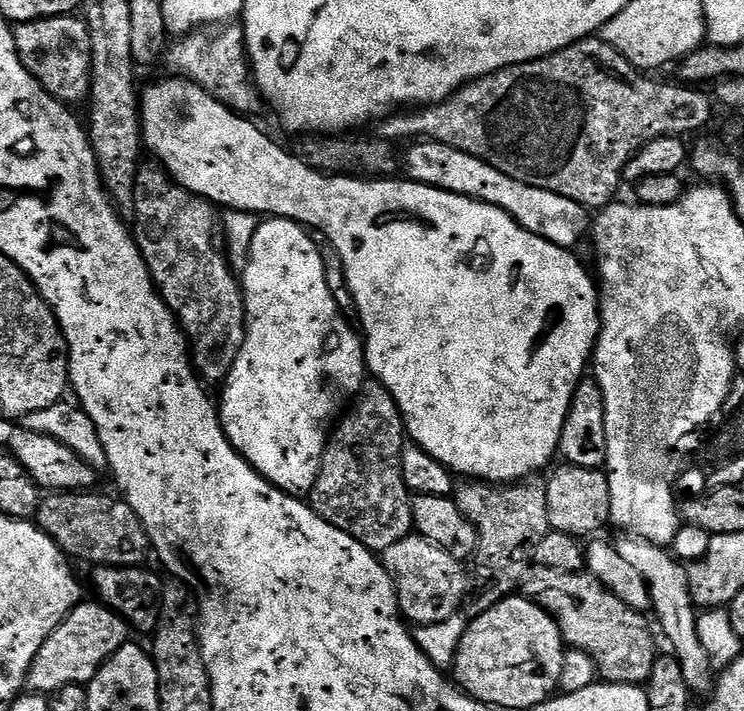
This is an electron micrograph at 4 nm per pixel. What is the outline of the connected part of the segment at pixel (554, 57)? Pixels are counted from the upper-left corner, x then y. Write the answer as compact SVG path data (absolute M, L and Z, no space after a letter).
M589 38L587 40L579 40L577 44L571 44L569 48L563 48L562 50L558 50L554 54L550 54L549 56L544 56L540 60L531 60L530 62L526 62L525 64L515 64L514 66L510 66L509 68L503 68L502 70L498 70L494 74L490 74L489 76L483 76L480 80L473 80L467 86L460 88L457 90L453 96L449 96L447 100L443 100L442 103L435 105L435 106L424 106L421 107L419 110L408 110L405 116L392 116L396 114L388 114L383 117L379 121L378 127L378 135L381 140L391 140L393 142L401 142L400 140L408 140L407 142L415 141L417 138L423 138L425 141L428 142L435 142L438 144L445 144L446 146L454 146L454 150L462 150L466 154L474 154L474 158L482 158L482 162L490 162L490 166L494 166L494 170L502 170L506 174L510 174L510 178L518 178L518 182L526 182L526 186L538 186L542 190L550 190L554 194L562 194L562 198L570 198L574 202L578 202L584 208L589 210L599 210L605 208L606 205L613 203L617 199L616 191L619 190L620 184L622 185L622 177L624 174L624 167L630 162L630 158L633 154L639 150L642 146L646 146L652 140L658 140L662 136L671 136L673 138L684 138L687 137L687 132L696 132L699 128L704 128L707 126L708 123L712 120L712 106L714 107L714 100L711 95L708 96L701 90L699 87L696 86L685 86L683 83L674 82L674 84L659 84L656 80L651 80L651 75L645 74L641 69L638 69L632 65L629 60L622 55L621 52L618 50L614 50L614 46L610 46L605 40L599 38Z

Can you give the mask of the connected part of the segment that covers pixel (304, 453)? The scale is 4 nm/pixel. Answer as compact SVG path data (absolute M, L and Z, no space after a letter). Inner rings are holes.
M268 218L257 223L248 258L242 268L246 321L244 341L228 379L222 385L224 397L218 400L220 425L228 435L228 441L255 472L269 480L275 488L297 498L307 497L316 485L330 429L349 401L359 393L366 379L361 337L340 313L343 312L341 305L336 303L326 282L320 244L312 241L312 236L309 229L295 220Z

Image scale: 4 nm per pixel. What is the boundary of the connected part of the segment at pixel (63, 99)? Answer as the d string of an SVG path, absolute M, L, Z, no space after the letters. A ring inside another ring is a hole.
M79 15L55 16L45 20L35 20L19 25L15 29L16 49L30 74L42 85L55 100L65 106L73 106L79 100L87 101L91 90L91 40L85 21Z

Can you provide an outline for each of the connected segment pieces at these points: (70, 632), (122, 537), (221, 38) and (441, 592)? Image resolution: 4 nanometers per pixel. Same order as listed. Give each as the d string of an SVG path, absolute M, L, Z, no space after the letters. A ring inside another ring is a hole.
M81 602L72 609L70 615L46 638L42 650L34 658L34 662L28 671L27 687L36 694L47 694L58 690L58 686L70 686L71 684L87 685L96 677L96 671L110 659L121 646L129 639L129 625L123 616L116 615L111 608L104 607L99 602Z
M48 494L40 501L40 509L36 511L34 517L35 523L50 537L50 539L69 557L80 560L93 560L93 565L107 566L110 568L134 568L145 563L144 559L150 556L150 541L148 539L148 532L144 529L144 524L138 518L138 514L134 514L134 510L122 498L115 498L111 500L108 496L88 496L92 494Z
M224 26L219 31L197 30L177 39L175 43L167 49L166 60L168 56L168 64L176 71L173 73L177 77L187 78L202 86L215 100L221 100L234 112L253 114L259 110L260 104L262 108L260 89L256 87L244 47L243 27Z
M413 534L387 548L382 554L382 563L392 575L396 602L405 621L416 626L427 626L434 622L446 622L446 618L461 611L460 603L468 588L468 576L464 573L465 565L446 554L446 550Z

